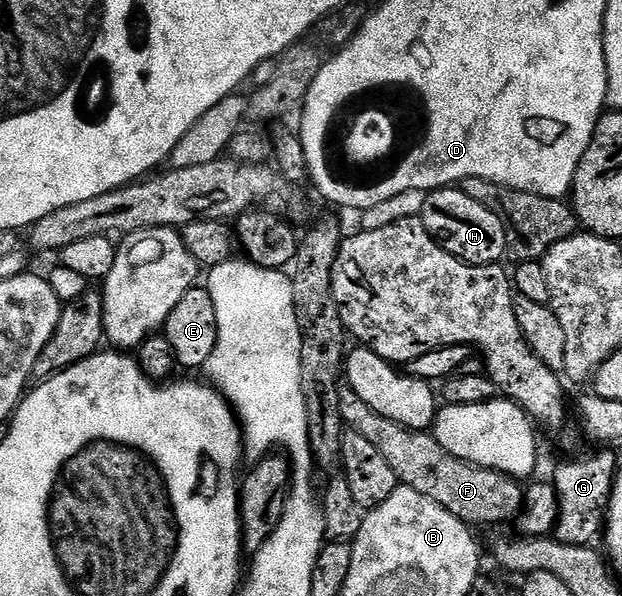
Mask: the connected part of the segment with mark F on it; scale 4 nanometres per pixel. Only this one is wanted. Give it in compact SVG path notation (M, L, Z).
M346 383L340 384L339 398L344 426L357 431L357 435L365 435L365 439L381 451L389 467L393 467L393 475L397 475L400 485L421 491L421 495L433 499L433 503L439 503L469 527L503 525L506 521L514 522L522 513L525 489L516 478L496 469L482 469L480 465L457 459L449 455L449 451L445 451L445 447L441 447L439 440L430 432L410 429L393 423L393 419L377 415L365 407L361 399L357 399Z

